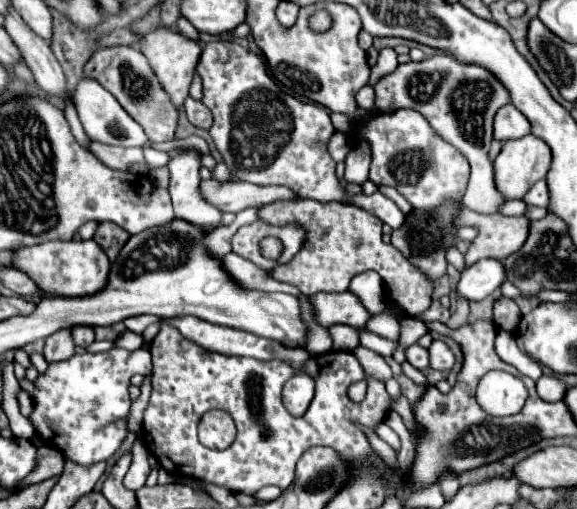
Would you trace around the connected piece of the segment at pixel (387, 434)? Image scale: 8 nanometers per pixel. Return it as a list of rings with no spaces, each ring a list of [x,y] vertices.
[[[382,424],[382,426],[378,426],[376,430],[378,430],[376,434],[378,434],[378,436],[380,436],[384,442],[388,442],[388,444],[390,444],[390,446],[392,446],[396,452],[400,450],[400,446],[402,446],[402,444],[400,444],[400,438],[398,438],[398,434],[396,434],[396,432],[394,432],[390,426]]]

